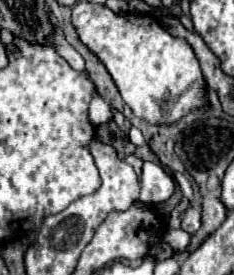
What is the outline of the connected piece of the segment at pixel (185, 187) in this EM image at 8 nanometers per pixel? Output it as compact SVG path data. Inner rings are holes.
M173 171L173 177L175 177L175 181L179 183L179 188L185 198L189 201L193 200L193 188L191 183L189 183L189 179L183 175L183 173L179 173L179 171Z

